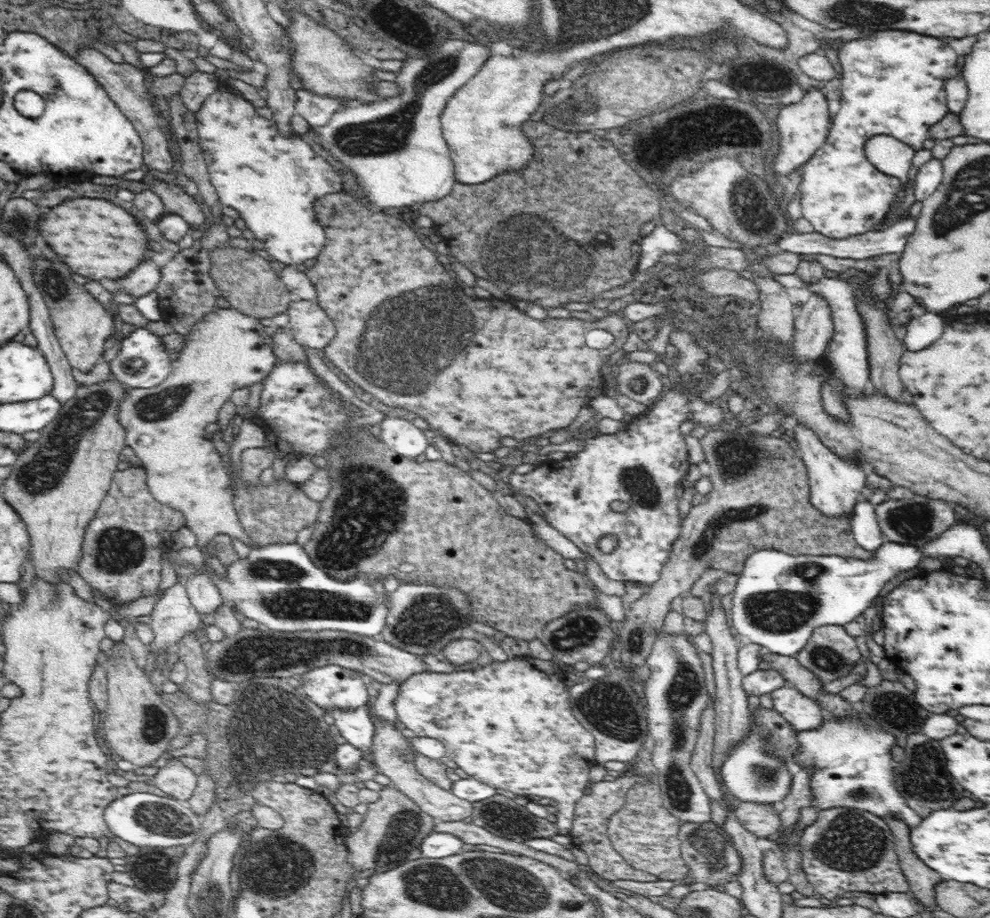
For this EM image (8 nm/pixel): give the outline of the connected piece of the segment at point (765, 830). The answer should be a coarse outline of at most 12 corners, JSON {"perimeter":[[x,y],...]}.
{"perimeter":[[739,801],[734,813],[758,838],[781,828],[776,805]]}

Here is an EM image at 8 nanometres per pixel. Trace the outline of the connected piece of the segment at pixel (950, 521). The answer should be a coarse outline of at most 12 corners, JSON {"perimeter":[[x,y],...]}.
{"perimeter":[[918,494],[877,504],[886,541],[922,548],[958,522]]}

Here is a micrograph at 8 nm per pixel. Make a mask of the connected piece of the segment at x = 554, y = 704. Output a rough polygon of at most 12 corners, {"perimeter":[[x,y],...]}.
{"perimeter":[[533,657],[426,671],[397,719],[470,778],[554,800],[594,765],[565,672]]}

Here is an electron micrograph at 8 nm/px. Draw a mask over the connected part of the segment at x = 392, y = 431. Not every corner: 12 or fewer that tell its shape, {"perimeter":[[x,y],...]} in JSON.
{"perimeter":[[399,414],[381,415],[381,441],[399,455],[424,454],[430,434]]}

